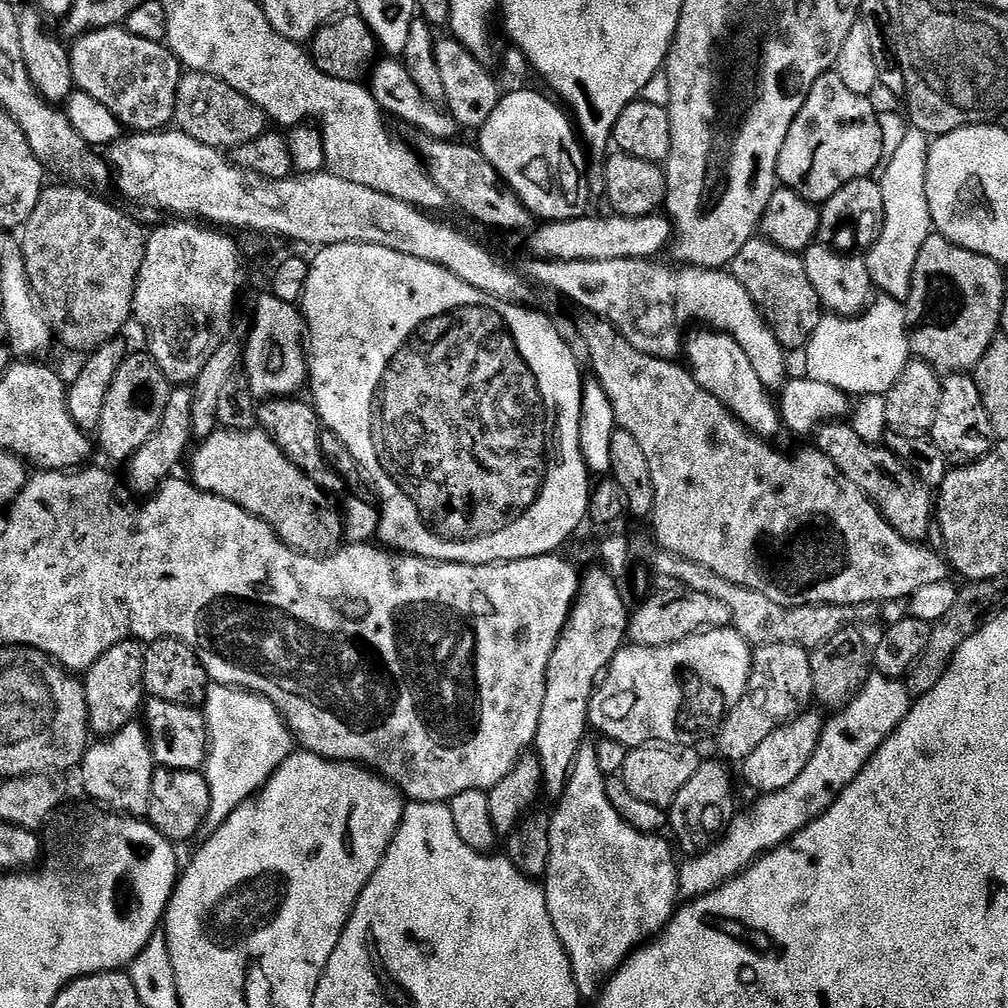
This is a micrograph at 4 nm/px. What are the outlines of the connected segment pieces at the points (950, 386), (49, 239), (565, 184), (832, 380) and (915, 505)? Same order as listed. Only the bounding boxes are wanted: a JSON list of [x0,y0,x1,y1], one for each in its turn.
[[930,372,996,466],[19,184,146,354],[478,92,590,222],[802,295,910,398],[814,422,934,542]]

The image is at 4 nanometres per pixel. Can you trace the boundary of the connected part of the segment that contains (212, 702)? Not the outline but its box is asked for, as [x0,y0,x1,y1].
[202,683,294,830]

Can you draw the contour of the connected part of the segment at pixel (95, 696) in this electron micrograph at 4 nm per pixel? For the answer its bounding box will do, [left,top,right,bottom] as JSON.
[82,639,146,737]

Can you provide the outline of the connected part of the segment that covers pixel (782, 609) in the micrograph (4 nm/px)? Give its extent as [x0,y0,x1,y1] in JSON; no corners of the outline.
[650,550,857,650]

